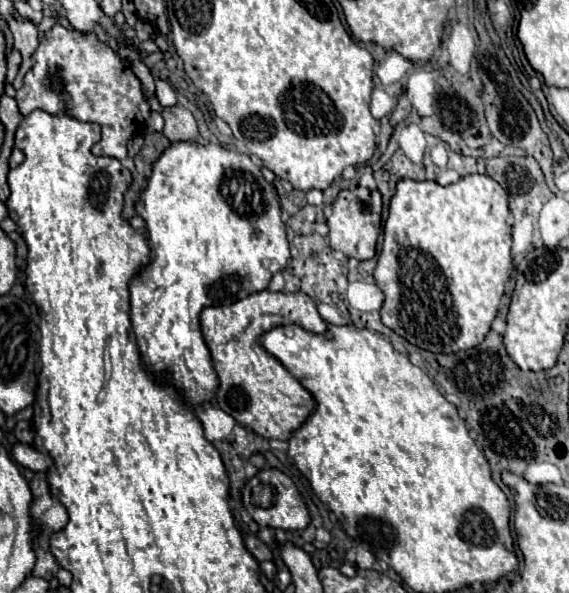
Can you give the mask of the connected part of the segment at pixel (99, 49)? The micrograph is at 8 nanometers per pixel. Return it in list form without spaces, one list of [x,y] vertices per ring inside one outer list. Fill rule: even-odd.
[[[55,24],[45,32],[41,44],[33,52],[33,68],[23,78],[23,88],[17,90],[17,104],[23,116],[41,108],[49,114],[67,114],[85,122],[101,126],[101,140],[91,148],[95,156],[111,156],[127,160],[127,142],[137,132],[135,120],[147,120],[151,114],[149,102],[141,90],[139,78],[131,66],[101,42],[95,34],[81,34]],[[53,80],[63,84],[61,90],[53,88]]]

